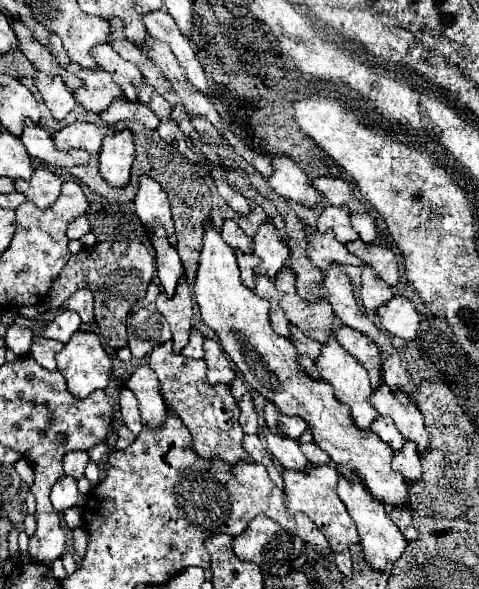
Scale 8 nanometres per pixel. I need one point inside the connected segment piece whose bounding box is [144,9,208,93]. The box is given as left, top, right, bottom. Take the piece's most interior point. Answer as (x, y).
(160, 25)

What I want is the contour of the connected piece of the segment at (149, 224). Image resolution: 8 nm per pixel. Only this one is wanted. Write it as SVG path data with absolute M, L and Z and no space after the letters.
M140 177L140 189L134 199L136 205L136 215L144 223L148 231L154 231L156 225L162 225L168 235L174 235L174 223L170 217L170 201L162 187L150 179L150 177Z

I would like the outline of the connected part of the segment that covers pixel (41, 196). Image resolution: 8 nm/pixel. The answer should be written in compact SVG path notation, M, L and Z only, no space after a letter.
M46 167L36 169L30 181L18 179L14 183L16 183L16 191L24 193L26 199L30 199L38 209L52 207L52 203L60 195L60 187L62 187L62 181Z

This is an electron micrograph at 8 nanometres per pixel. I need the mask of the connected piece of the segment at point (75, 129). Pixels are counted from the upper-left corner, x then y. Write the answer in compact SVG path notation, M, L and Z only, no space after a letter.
M72 123L52 135L58 149L86 149L98 155L102 149L102 139L110 133L108 127L98 127L92 123Z

